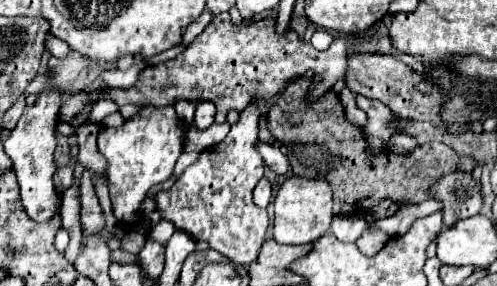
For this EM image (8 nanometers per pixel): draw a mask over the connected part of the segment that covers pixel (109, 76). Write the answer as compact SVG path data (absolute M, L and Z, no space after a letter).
M136 61L130 69L118 69L118 67L116 69L106 69L106 71L102 71L100 79L104 81L106 87L132 87L132 83L136 81L138 73L144 67L148 67L148 63Z

